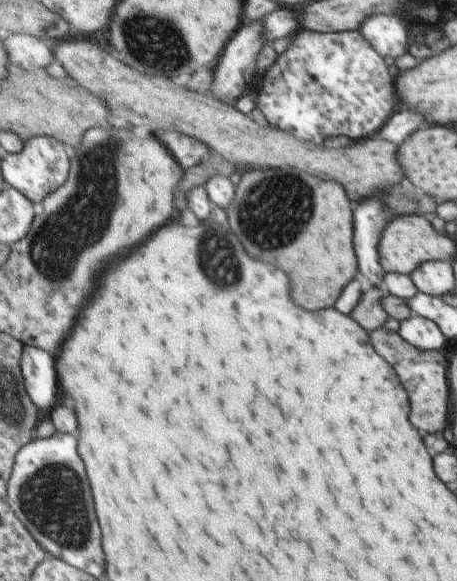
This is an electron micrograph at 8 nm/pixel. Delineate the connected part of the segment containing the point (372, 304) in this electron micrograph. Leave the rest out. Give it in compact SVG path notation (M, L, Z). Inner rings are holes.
M371 286L353 309L351 316L358 320L369 333L375 329L382 328L388 321L389 313L383 304L383 299L390 295L388 289L378 286Z

